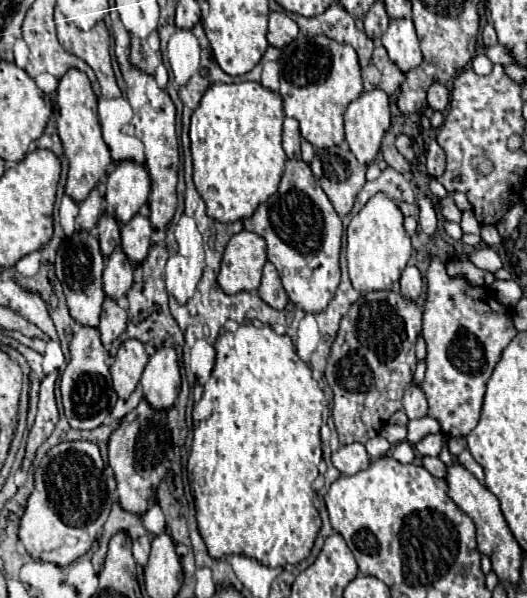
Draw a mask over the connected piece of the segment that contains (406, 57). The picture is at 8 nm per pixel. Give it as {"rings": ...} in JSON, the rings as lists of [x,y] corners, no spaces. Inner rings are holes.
{"rings":[[[391,18],[389,28],[381,36],[381,44],[401,72],[419,66],[419,62],[423,60],[411,18]]]}

